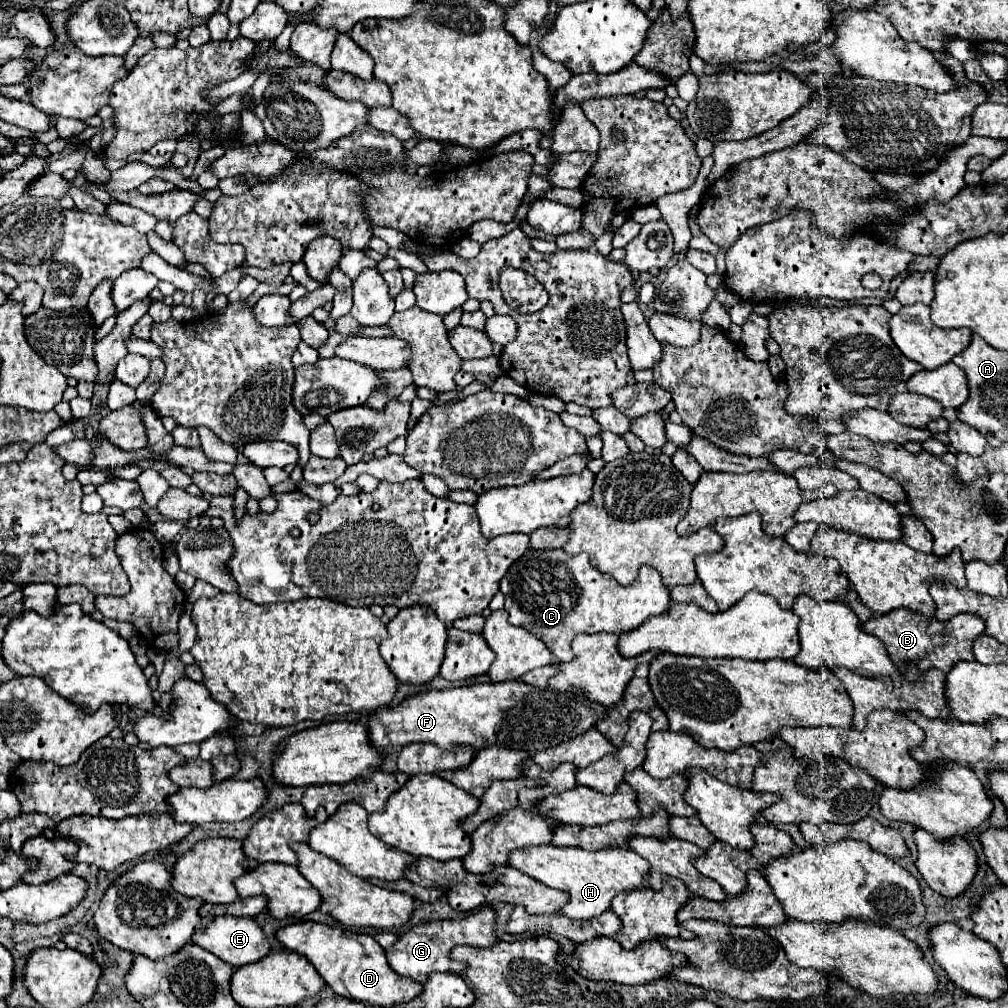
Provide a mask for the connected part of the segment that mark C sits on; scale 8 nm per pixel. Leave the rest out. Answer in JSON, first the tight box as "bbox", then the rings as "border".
{"bbox":[499,549,671,661],"border":[[[527,549],[523,557],[509,567],[505,577],[501,579],[499,591],[505,595],[505,611],[509,613],[509,621],[515,627],[523,627],[537,639],[541,639],[553,653],[553,657],[557,657],[559,661],[573,659],[571,641],[577,633],[599,633],[599,631],[621,633],[633,629],[635,625],[641,625],[645,619],[665,613],[671,601],[669,589],[663,585],[659,573],[647,565],[639,569],[637,579],[631,585],[623,587],[613,577],[597,571],[589,563],[585,553],[569,555],[563,549],[541,549],[541,551]]]}

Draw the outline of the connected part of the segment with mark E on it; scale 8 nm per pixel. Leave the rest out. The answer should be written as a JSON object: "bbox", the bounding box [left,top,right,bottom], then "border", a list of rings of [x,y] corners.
{"bbox":[191,915,269,967],"border":[[[229,915],[215,917],[205,929],[193,933],[191,941],[195,945],[199,945],[201,949],[217,955],[221,961],[225,961],[233,967],[255,963],[255,961],[263,959],[269,953],[269,941],[263,935],[261,927],[253,919],[247,919],[247,917],[229,917]]]}

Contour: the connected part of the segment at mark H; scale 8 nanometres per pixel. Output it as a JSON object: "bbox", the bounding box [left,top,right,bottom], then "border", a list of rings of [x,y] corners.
{"bbox":[509,845,649,919],"border":[[[537,845],[511,851],[509,865],[545,883],[547,887],[555,887],[569,893],[569,901],[561,909],[561,913],[569,919],[599,917],[601,913],[605,913],[605,909],[611,909],[611,901],[617,893],[645,887],[645,877],[649,873],[649,863],[631,849],[623,847],[603,847],[597,851],[585,851],[581,847]]]}

